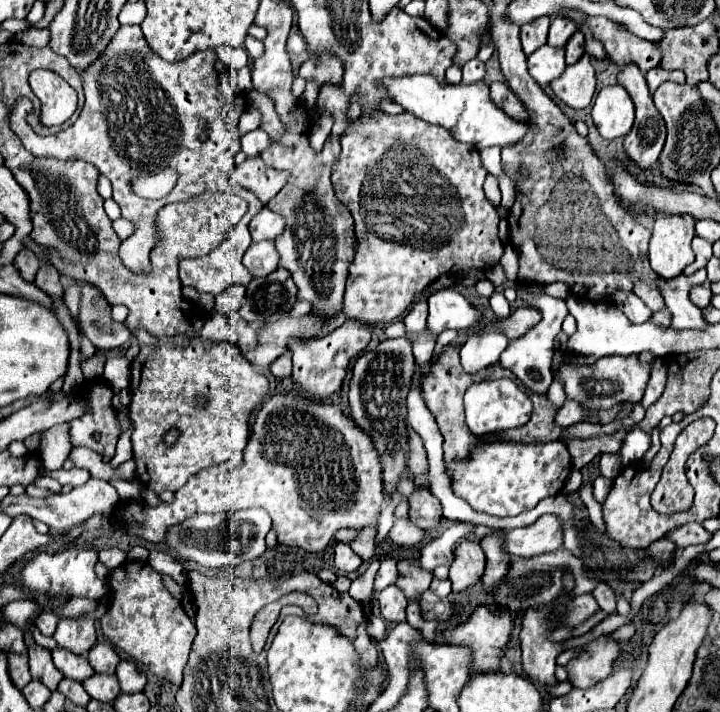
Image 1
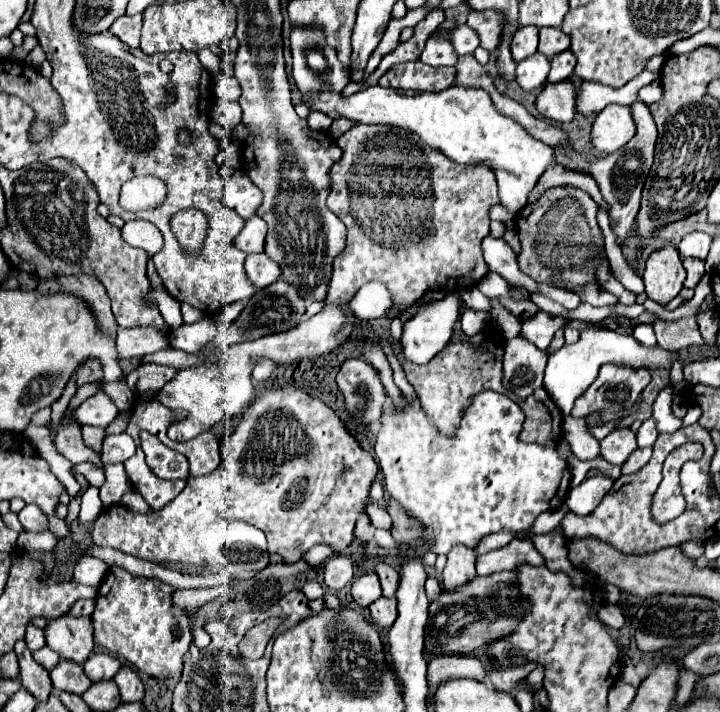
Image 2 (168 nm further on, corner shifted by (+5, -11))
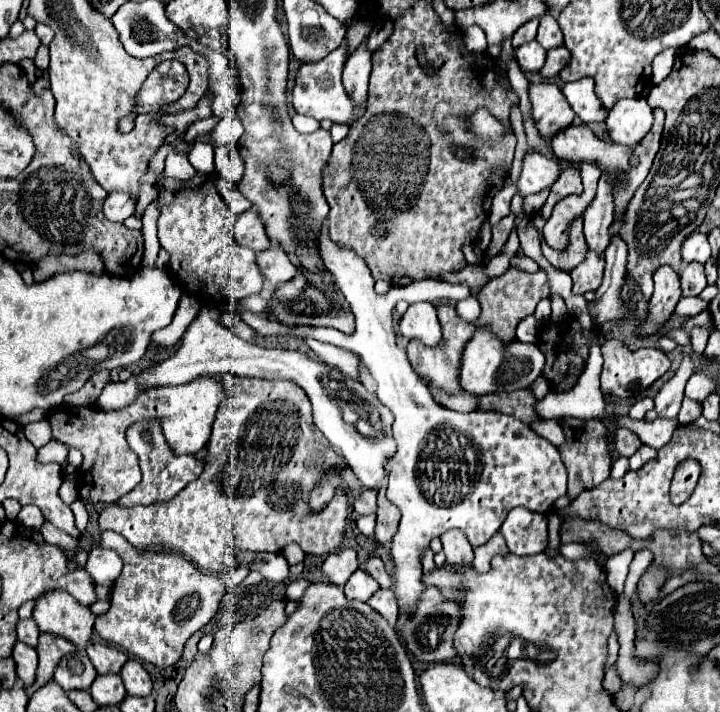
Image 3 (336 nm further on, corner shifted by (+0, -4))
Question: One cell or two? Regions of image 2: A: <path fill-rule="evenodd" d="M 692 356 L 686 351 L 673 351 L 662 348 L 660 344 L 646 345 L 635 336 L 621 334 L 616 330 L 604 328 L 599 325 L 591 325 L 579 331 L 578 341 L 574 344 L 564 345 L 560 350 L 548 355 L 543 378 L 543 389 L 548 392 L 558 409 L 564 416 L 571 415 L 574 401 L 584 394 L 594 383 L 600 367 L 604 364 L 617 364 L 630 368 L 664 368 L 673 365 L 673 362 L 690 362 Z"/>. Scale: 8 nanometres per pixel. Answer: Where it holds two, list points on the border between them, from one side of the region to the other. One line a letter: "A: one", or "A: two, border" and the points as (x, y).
A: one

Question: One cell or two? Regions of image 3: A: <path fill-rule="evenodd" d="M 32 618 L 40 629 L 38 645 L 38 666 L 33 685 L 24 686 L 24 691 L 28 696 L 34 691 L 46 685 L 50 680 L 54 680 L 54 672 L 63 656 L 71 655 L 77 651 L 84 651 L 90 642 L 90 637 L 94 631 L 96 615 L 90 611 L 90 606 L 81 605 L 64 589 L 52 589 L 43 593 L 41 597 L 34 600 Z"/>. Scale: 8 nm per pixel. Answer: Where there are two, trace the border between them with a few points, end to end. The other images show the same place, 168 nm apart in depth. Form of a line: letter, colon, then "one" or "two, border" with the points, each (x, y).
A: two, border (40, 632), (53, 632), (64, 636), (78, 650)

